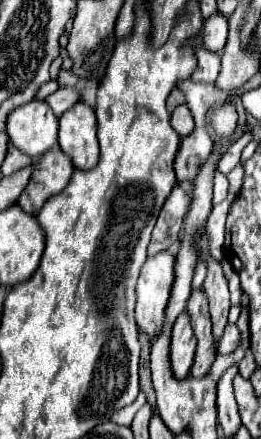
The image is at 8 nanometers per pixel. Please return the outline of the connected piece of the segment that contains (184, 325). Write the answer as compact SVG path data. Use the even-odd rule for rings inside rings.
M184 311L178 315L174 327L172 327L172 343L170 343L170 363L176 379L184 379L190 375L190 369L194 365L196 355L196 341L194 331L190 325L190 317Z

